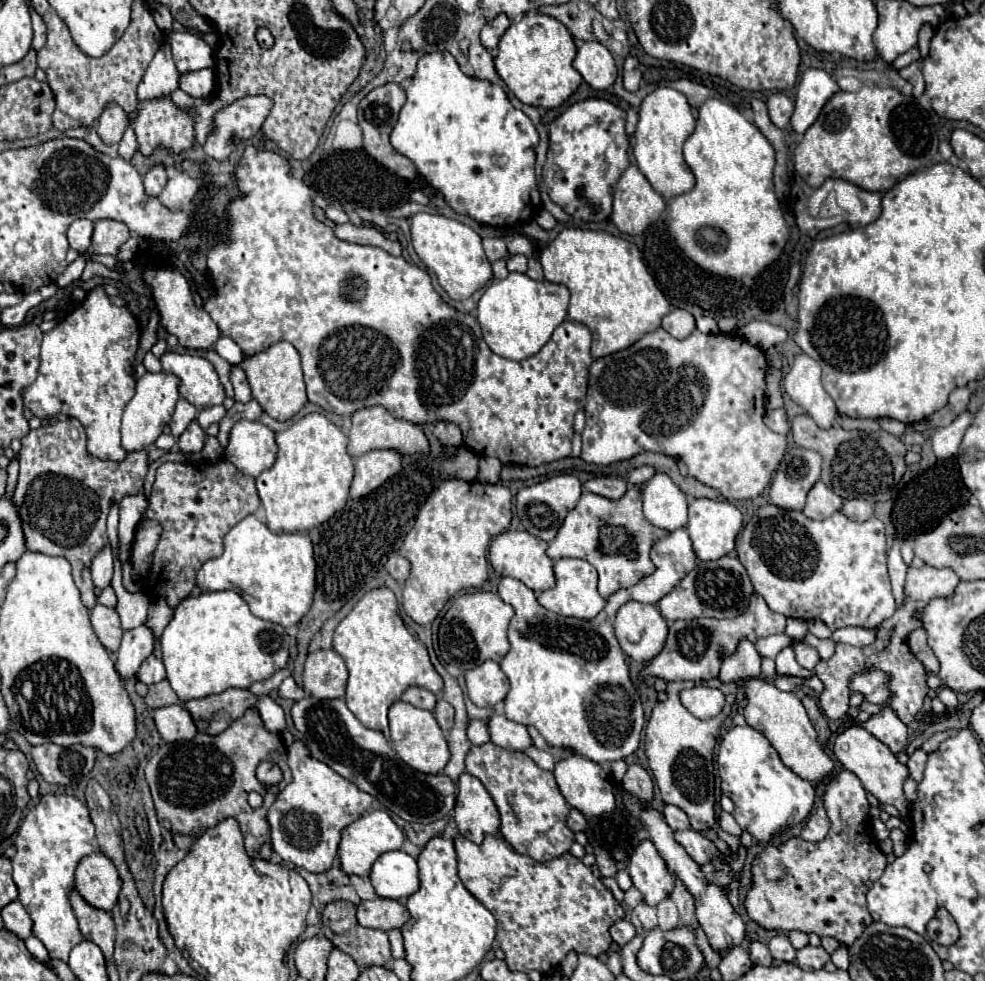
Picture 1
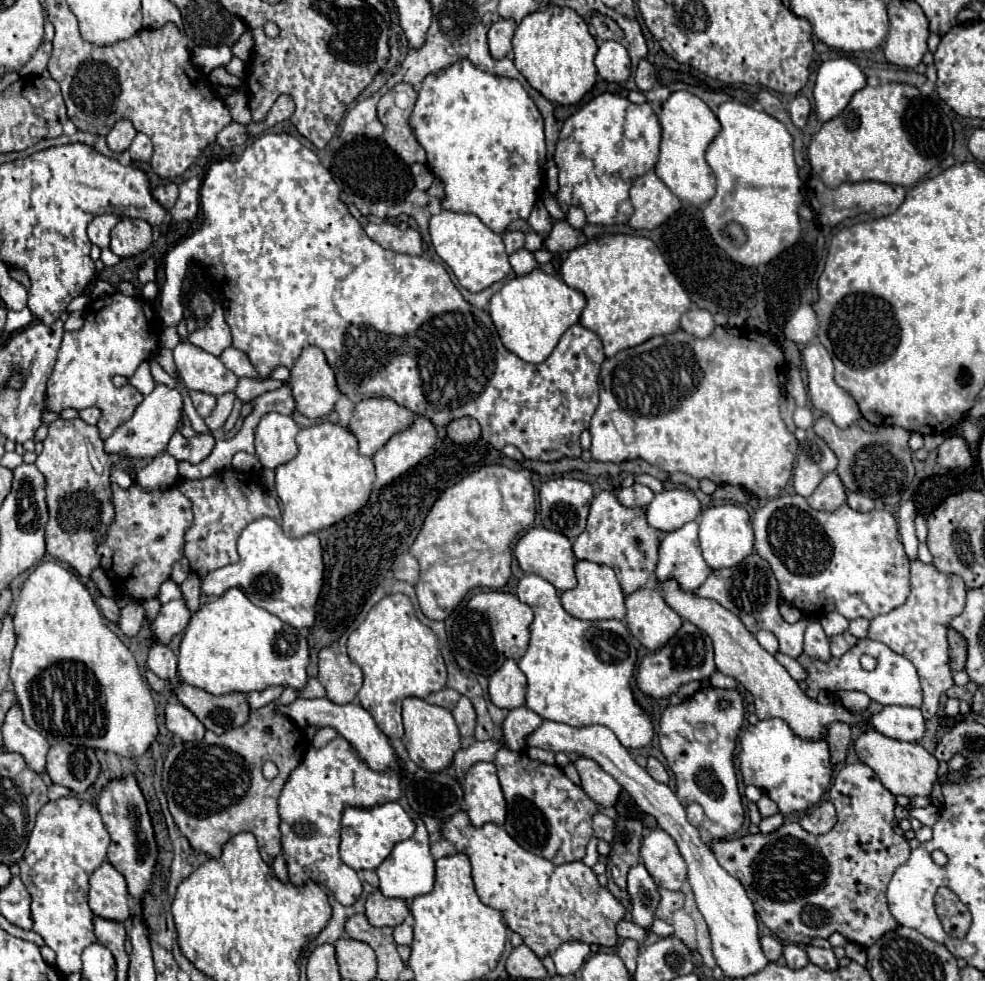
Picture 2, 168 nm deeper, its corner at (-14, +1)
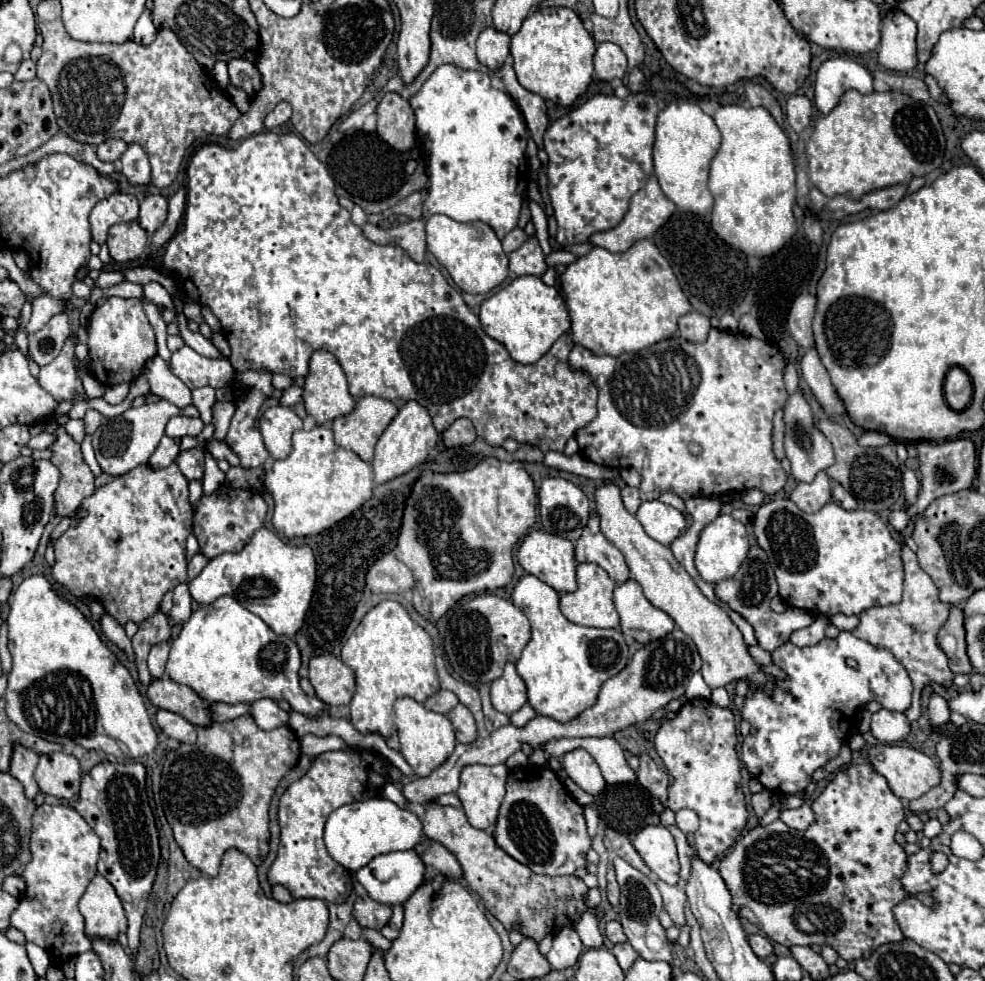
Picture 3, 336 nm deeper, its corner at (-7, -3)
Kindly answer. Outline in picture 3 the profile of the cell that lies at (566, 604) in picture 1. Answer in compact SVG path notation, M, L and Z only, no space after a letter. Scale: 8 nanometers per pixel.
M581 563L577 565L577 591L561 595L561 613L585 627L619 627L619 615L613 605L613 591L615 591L615 581L607 575L605 569L593 565L593 563Z

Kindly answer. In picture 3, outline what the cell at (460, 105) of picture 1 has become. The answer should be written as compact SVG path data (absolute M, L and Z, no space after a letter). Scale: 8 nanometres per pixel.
M441 65L433 71L433 75L423 83L421 91L415 93L411 99L409 99L413 111L415 111L415 117L417 117L417 139L419 139L419 145L427 157L427 169L429 169L429 191L427 191L427 199L423 203L423 219L429 219L431 215L435 213L443 213L455 221L463 221L463 223L469 223L469 221L481 221L481 223L487 223L489 227L493 227L493 231L497 233L499 239L503 239L511 229L517 227L517 219L519 219L519 211L521 211L521 205L523 205L523 199L525 199L525 193L527 193L527 185L529 185L529 165L527 165L527 127L525 127L525 119L521 115L521 109L517 107L517 103L501 89L495 89L491 85L491 77L487 73L481 73L481 71L465 71L465 69L459 69L455 65Z

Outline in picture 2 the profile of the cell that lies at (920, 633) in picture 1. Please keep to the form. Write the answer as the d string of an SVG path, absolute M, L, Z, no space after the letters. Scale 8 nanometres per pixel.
M948 631L950 643L950 667L952 671L960 671L966 665L966 643L958 631Z

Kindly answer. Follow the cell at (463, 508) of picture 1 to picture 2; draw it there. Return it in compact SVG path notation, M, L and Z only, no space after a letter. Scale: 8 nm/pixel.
M486 465L452 487L444 489L444 493L434 501L428 511L424 525L410 547L410 555L420 563L420 579L416 583L416 595L422 613L430 619L446 619L454 607L466 597L466 593L474 587L502 589L510 579L512 551L510 545L518 533L528 529L536 517L534 503L534 485L532 473L528 469L508 469L504 465Z

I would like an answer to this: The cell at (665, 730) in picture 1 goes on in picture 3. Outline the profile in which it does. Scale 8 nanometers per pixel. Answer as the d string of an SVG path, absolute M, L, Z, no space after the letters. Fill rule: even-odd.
M709 699L687 701L679 709L675 719L661 721L661 727L655 735L655 749L673 777L667 805L671 811L689 807L699 815L701 825L693 833L693 845L697 855L707 865L711 865L737 841L749 817L745 809L745 797L741 791L741 773L739 773L739 759L737 759L735 745L737 745L737 733L735 733L735 719L731 709L719 707ZM695 721L703 723L713 731L713 743L705 749L687 743L687 729Z

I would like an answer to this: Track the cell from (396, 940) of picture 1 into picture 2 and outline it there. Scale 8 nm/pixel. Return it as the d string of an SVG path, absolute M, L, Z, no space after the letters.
M410 919L394 927L394 939L400 945L412 945L412 921Z

